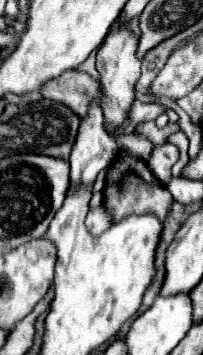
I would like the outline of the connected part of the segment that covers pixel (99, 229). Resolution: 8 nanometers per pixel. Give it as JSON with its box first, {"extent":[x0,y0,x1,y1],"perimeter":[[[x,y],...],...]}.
{"extent":[85,204,113,236],"perimeter":[[[101,204],[101,206],[93,208],[93,210],[87,214],[85,224],[87,224],[87,230],[89,230],[91,234],[99,236],[99,234],[103,234],[107,228],[111,228],[113,220],[111,220],[111,214],[109,214],[109,212],[103,208],[103,204]]]}

